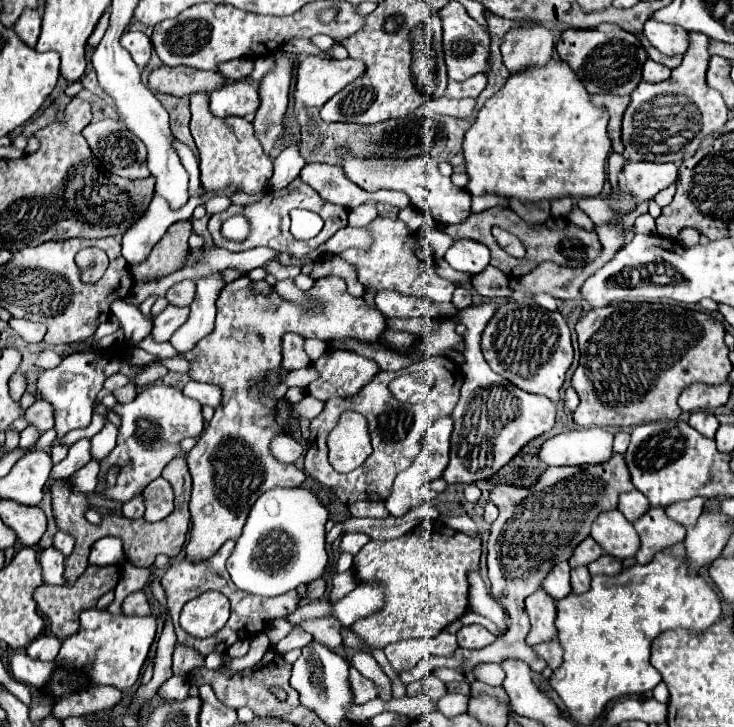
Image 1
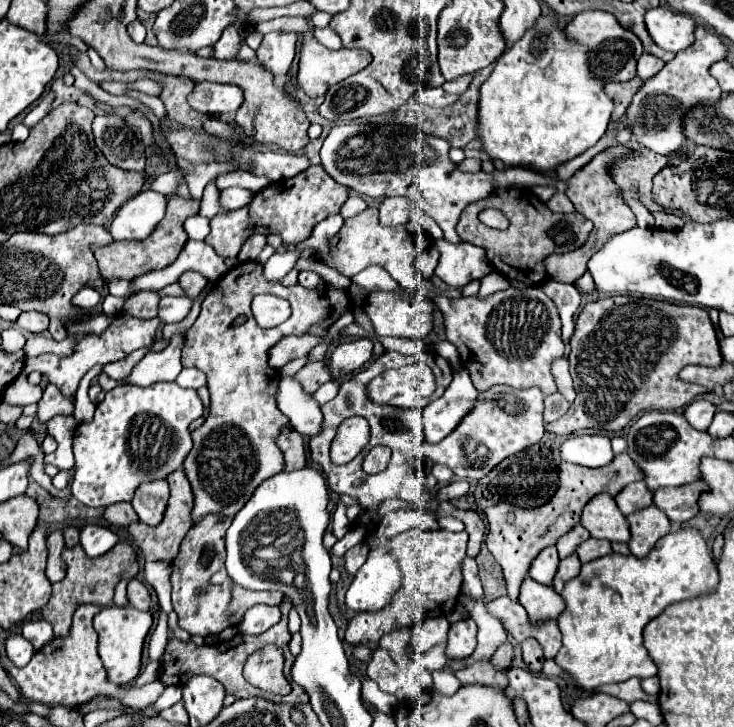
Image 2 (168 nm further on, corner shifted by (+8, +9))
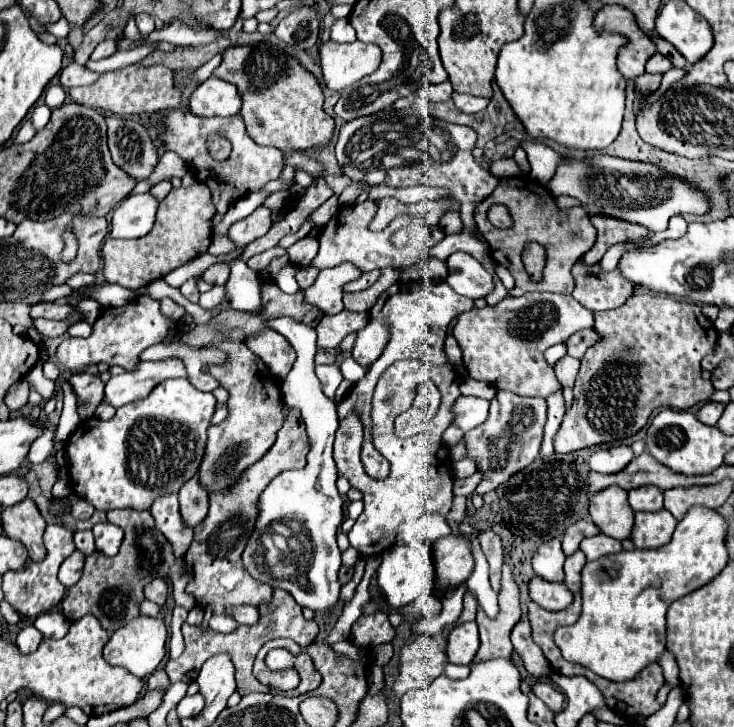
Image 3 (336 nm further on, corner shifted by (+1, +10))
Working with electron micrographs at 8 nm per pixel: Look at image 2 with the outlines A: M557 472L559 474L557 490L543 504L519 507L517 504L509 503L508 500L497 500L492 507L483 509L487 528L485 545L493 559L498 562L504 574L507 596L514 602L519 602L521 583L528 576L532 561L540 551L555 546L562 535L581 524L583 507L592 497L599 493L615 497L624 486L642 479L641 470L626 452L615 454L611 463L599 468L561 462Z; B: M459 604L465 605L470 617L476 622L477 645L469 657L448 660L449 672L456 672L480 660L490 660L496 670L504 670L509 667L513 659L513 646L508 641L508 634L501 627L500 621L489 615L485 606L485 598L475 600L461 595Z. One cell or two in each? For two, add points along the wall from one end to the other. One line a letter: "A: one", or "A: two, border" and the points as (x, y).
A: one
B: two, border (509, 644), (505, 643), (489, 659)

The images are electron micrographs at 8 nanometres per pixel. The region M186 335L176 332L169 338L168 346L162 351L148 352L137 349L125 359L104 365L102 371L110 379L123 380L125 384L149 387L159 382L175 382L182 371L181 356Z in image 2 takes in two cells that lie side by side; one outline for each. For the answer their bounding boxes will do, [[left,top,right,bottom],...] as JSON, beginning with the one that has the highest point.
[[123,332,186,387],[102,348,147,379]]

